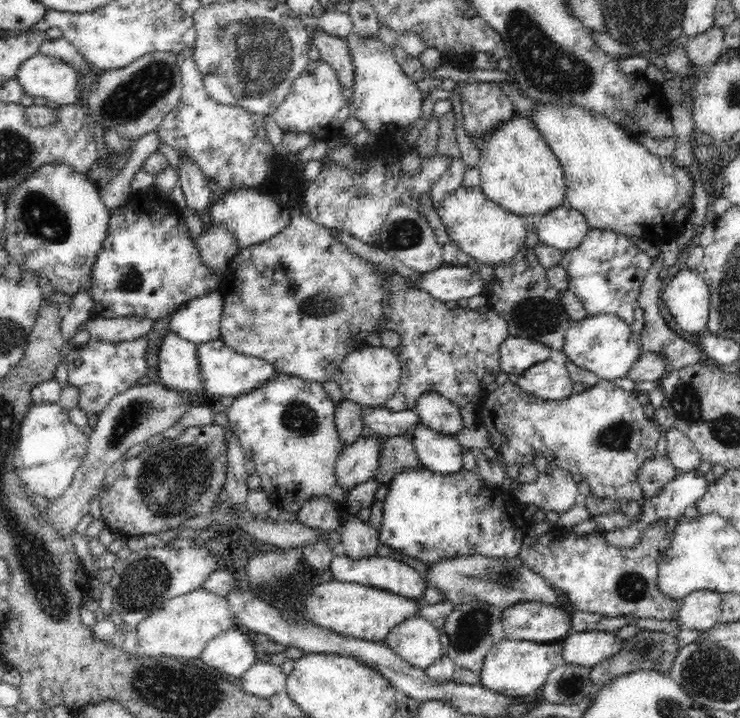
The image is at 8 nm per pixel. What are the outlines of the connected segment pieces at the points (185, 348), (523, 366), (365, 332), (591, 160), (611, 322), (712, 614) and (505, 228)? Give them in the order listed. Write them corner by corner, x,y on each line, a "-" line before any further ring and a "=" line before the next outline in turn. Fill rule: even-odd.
169,331
158,352
159,380
169,389
204,394
197,361
197,345
=
508,335
499,348
499,365
505,373
519,375
537,362
550,358
550,351
544,343
=
297,212
294,213
288,226
276,234
276,236
254,246
239,248
236,256
230,262
227,273
220,280
218,288
216,288
222,295
222,298
225,298
219,338
222,343
240,354
261,358
269,362
278,373
296,375
310,382
323,383
327,380
333,380
336,368
342,364
342,361
348,354
362,348
366,344
368,336
381,334
378,327
381,326
381,321
385,318
386,306
388,306
388,289
384,287
386,284
388,284
388,281
382,275
378,275
378,269
376,269
374,263
362,259
362,257
355,253
349,252
346,245
330,233
329,228
=
544,102
534,104
536,108
530,112
529,118
563,166
566,203
585,216
590,228
610,229
629,238
641,238
655,245
672,240
676,236
677,226
672,215
686,203
690,203
692,210
695,180
689,174
688,166
676,166
676,160
673,160
672,156
650,154
636,138
602,114
593,114
580,106
559,106
=
612,314
588,316
582,321
570,324
564,334
562,350
576,366
608,381
627,376
630,366
642,353
639,337
633,335
631,327
626,322
=
698,590
681,601
677,620
683,628
702,632
721,623
721,612
720,593
=
480,187
458,188
444,198
436,212
445,226
449,240
470,258
475,258
479,264
492,268
510,264
518,250
525,245
527,218
508,212
488,200

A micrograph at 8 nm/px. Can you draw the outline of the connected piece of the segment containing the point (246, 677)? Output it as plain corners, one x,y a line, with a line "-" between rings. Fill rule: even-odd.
259,658
254,666
240,677
244,692
269,699
270,696
284,690
287,675
281,668

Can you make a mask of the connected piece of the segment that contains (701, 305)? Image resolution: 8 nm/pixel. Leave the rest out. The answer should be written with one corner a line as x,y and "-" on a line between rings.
694,269
679,271
662,290
664,304
678,327
691,334
707,331
710,289

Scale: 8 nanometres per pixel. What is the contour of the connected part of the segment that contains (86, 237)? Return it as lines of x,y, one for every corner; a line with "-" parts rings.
44,163
5,197
4,248
11,260
24,271
32,271
36,277
48,280
53,288
52,292
72,297
80,290
87,293
91,287
93,264
107,233
110,213
104,206
99,188
90,177
79,174
72,166
65,166
64,163

